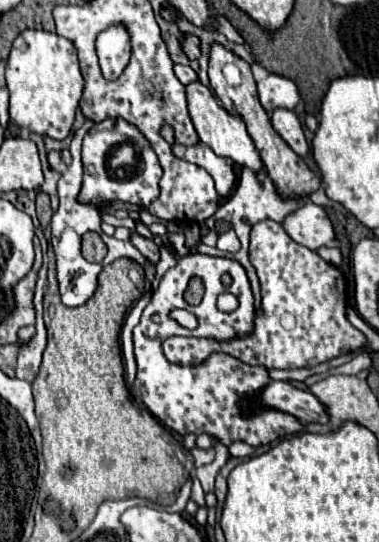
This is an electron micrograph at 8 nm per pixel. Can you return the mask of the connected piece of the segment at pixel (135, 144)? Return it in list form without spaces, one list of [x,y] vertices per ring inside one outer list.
[[[109,121],[103,127],[91,129],[83,139],[83,189],[79,193],[79,199],[83,203],[93,203],[95,207],[101,207],[107,201],[123,201],[137,207],[147,207],[151,201],[159,195],[159,179],[163,175],[163,169],[159,167],[157,155],[153,155],[151,145],[145,141],[145,137],[131,125],[123,127],[127,123]]]

